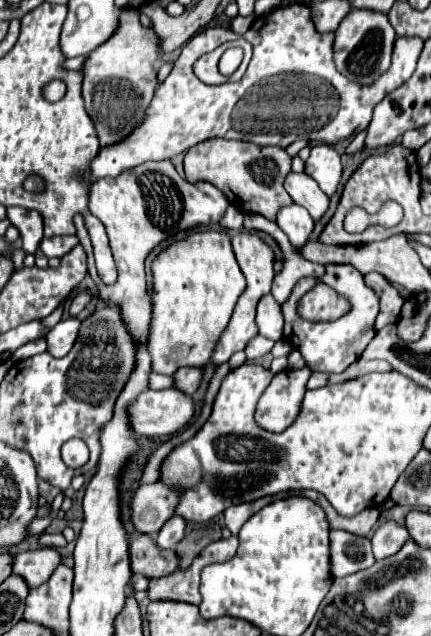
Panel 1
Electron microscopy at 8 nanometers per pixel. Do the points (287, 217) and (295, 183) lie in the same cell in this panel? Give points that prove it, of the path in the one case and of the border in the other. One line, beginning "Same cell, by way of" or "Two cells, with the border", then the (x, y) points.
Two cells, with the border (293, 203), (303, 206), (310, 213), (310, 216), (312, 216), (312, 218), (315, 221)

